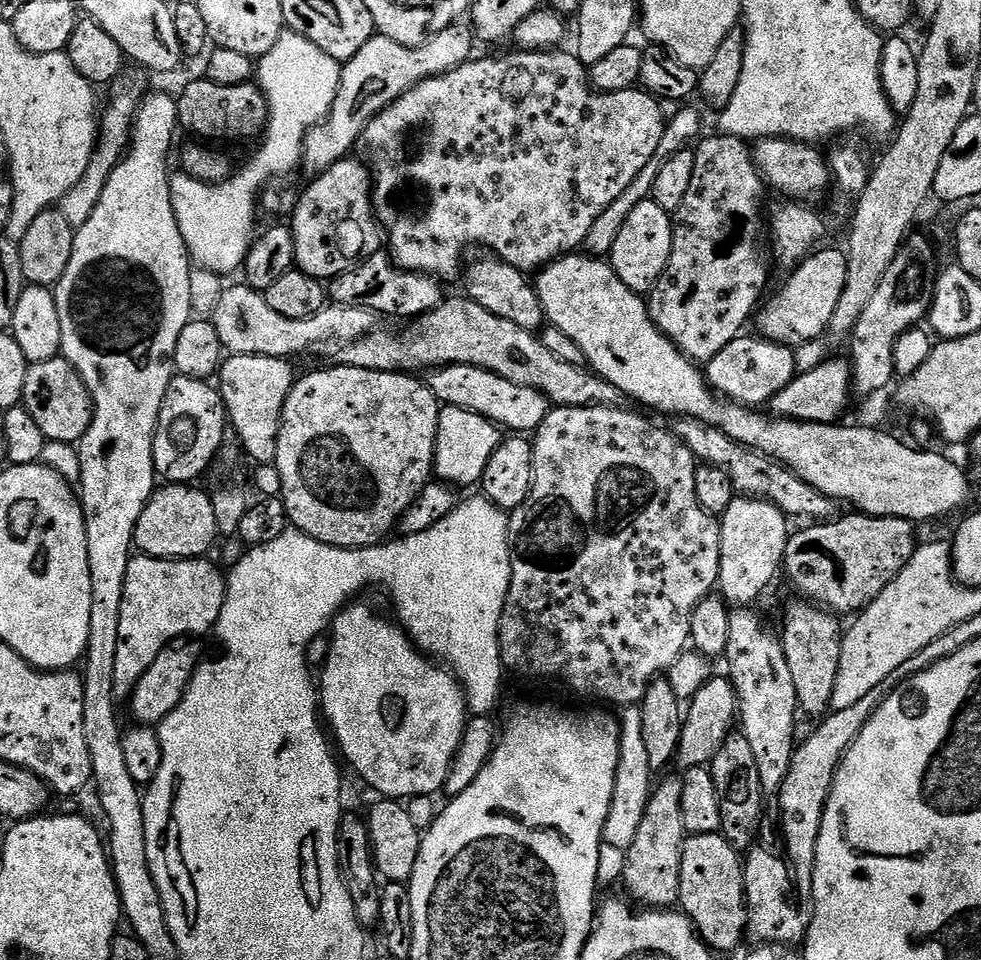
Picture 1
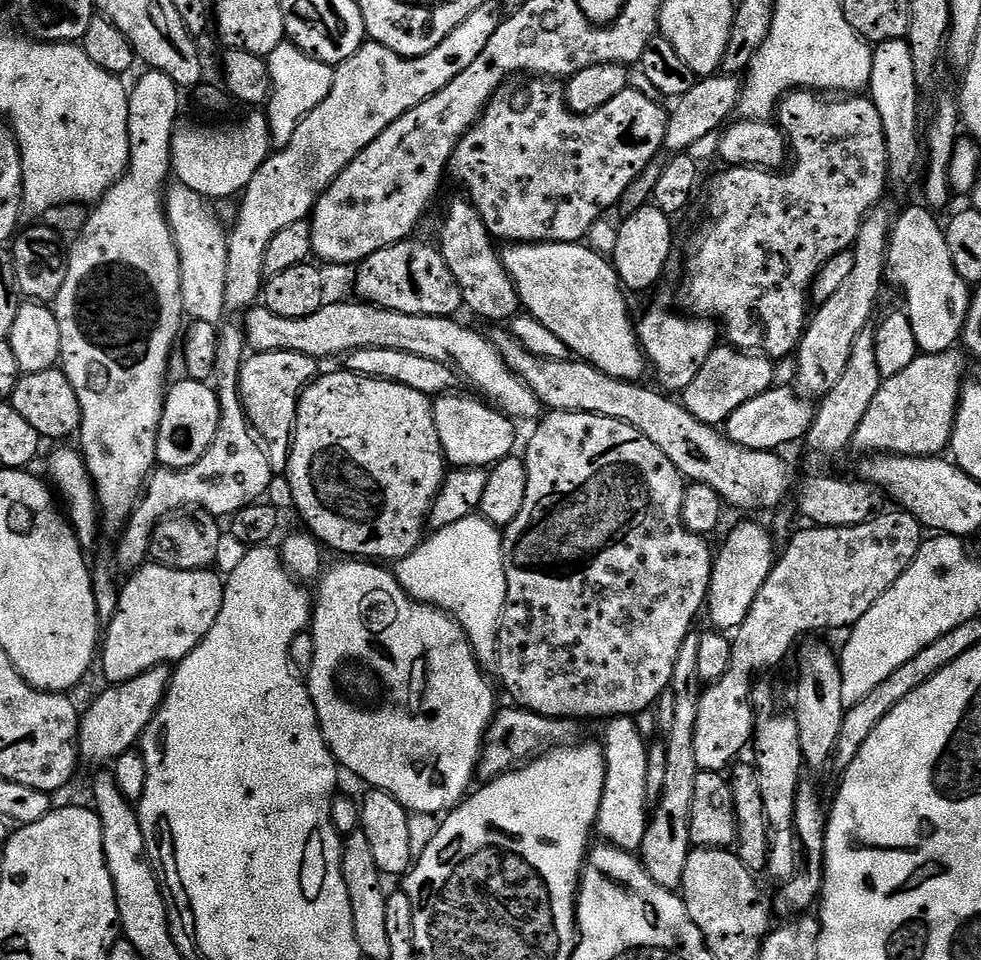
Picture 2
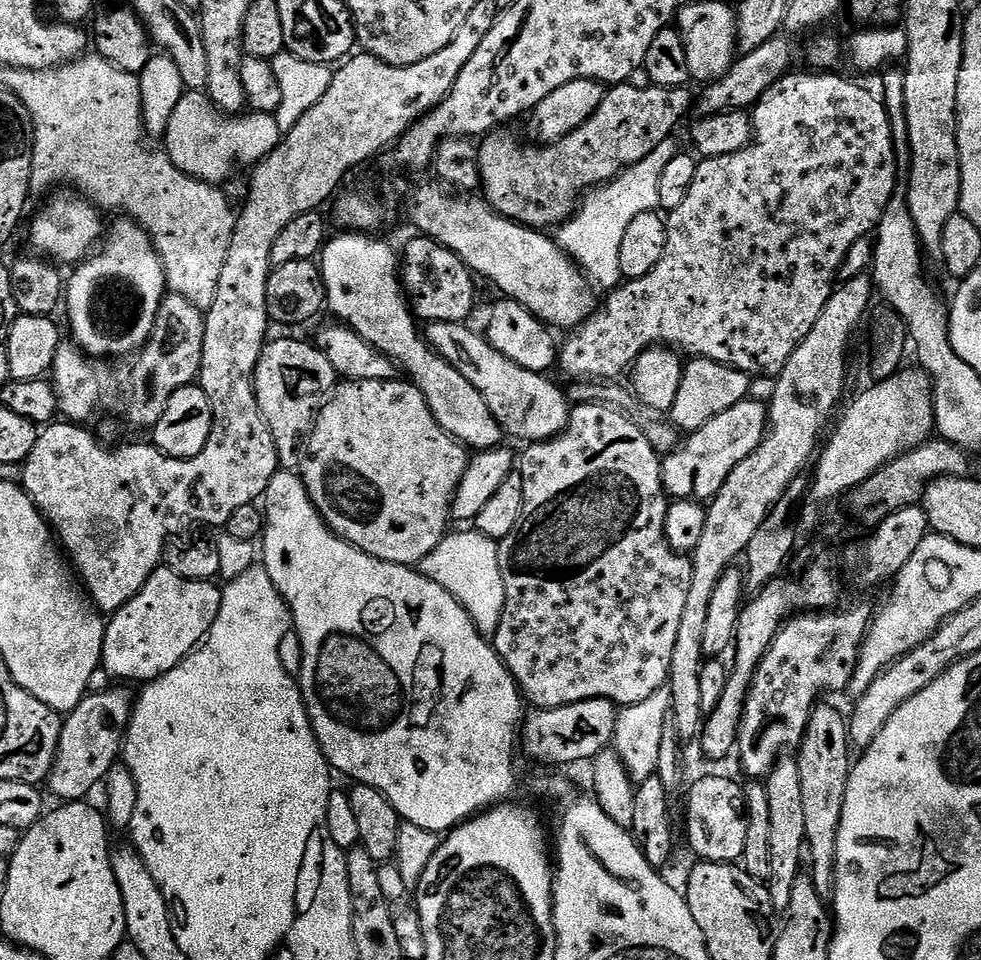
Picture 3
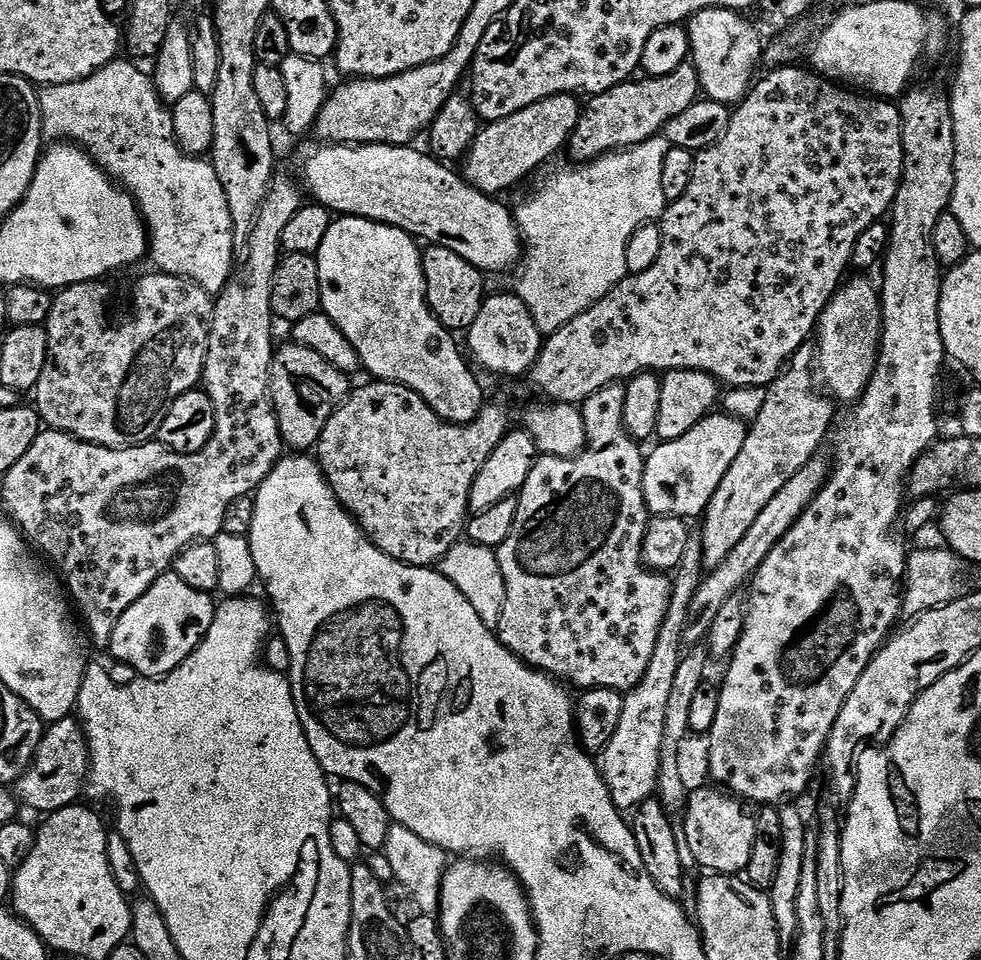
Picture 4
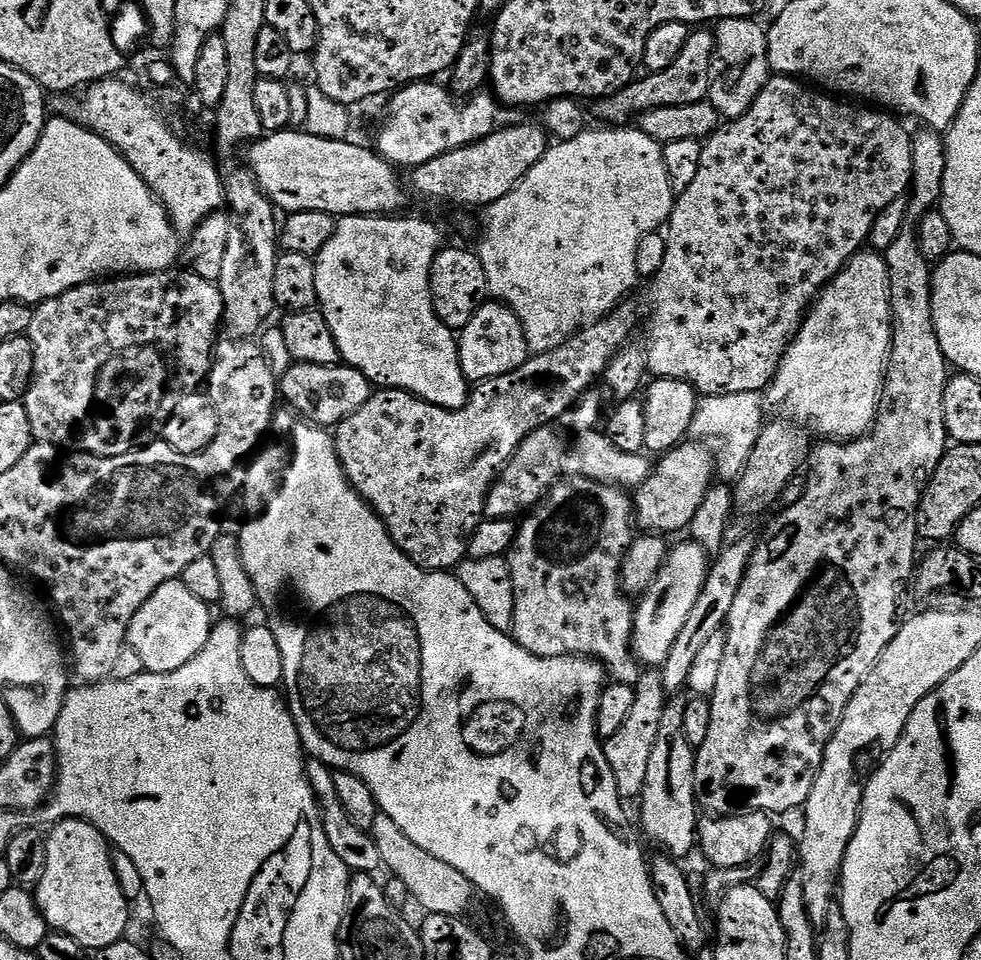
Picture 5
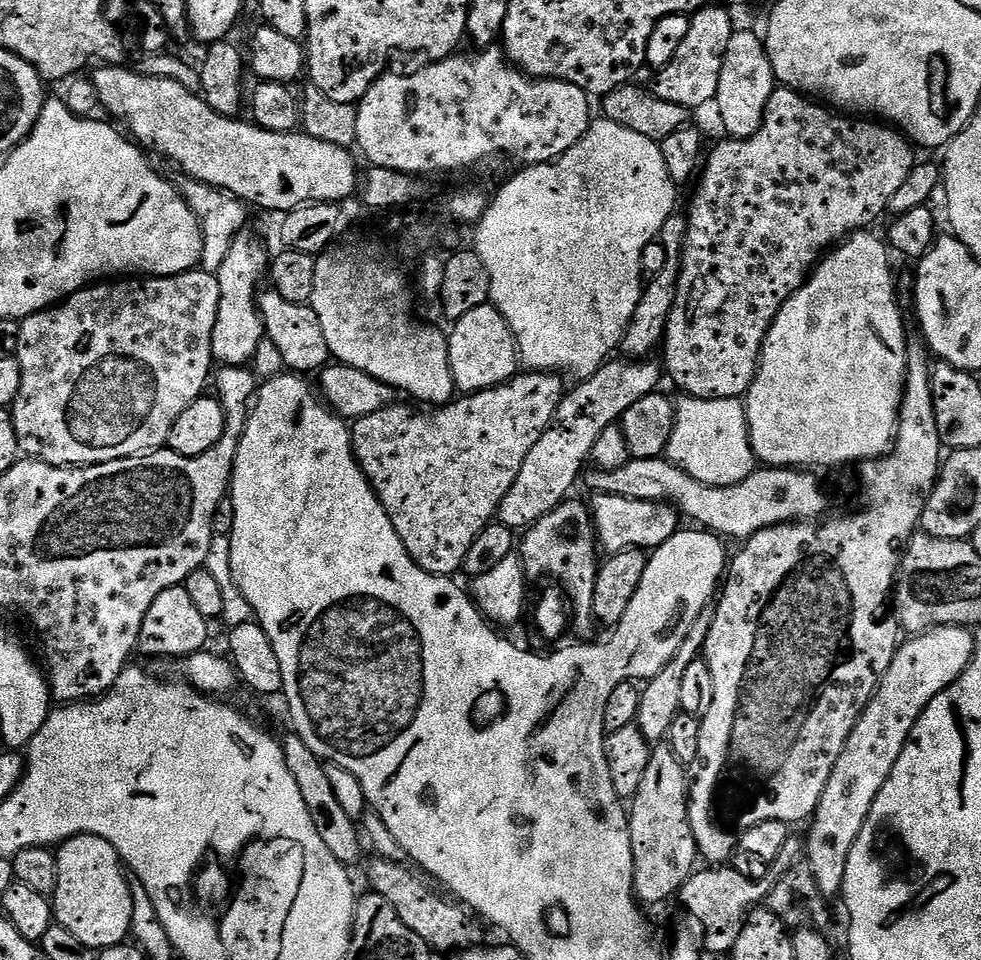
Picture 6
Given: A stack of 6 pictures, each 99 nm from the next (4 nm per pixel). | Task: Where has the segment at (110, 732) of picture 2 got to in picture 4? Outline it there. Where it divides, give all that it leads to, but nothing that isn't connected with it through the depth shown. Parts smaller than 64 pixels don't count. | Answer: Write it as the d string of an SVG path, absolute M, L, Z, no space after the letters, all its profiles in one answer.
M69 718L49 723L32 764L14 785L15 795L23 807L25 804L43 814L57 812L77 803L83 792L85 795L89 767L88 737L80 727L79 719Z

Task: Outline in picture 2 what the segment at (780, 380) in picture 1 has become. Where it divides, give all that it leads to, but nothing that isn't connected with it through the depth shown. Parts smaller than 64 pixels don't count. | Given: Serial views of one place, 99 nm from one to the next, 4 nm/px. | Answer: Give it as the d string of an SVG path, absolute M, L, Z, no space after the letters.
M718 346L706 358L702 370L698 370L694 382L686 386L682 393L682 403L698 422L706 422L713 426L723 425L750 398L758 398L766 390L773 388L775 363L763 354L742 352L731 346Z

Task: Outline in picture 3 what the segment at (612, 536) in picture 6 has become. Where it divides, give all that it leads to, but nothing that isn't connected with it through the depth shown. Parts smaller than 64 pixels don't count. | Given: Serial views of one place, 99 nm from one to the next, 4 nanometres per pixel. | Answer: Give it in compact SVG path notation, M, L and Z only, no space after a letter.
M749 398L738 402L738 406L730 406L730 410L722 410L718 418L710 418L706 426L685 435L676 451L663 457L660 469L665 493L677 500L711 501L736 466L758 450L767 426L768 404L765 401Z

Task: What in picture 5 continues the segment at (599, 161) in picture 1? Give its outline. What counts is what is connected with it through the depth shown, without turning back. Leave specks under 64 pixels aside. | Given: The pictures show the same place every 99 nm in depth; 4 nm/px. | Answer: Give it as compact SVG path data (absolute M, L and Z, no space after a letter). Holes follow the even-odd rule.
M700 26L689 31L686 46L682 54L666 70L652 72L650 78L642 82L632 82L621 92L613 92L611 96L599 101L600 116L605 125L624 126L628 120L642 112L649 112L662 106L690 106L699 100L708 100L708 91L712 89L714 61L716 60L716 33L707 27ZM713 64L713 68L712 68Z

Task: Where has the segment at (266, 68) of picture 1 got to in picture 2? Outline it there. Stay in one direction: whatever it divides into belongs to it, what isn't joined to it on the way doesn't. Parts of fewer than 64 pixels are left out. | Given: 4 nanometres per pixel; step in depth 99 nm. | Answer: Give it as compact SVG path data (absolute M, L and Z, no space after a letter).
M291 42L279 44L266 59L272 79L272 95L268 97L266 115L273 145L283 146L294 138L294 130L298 130L302 118L306 118L306 114L310 114L310 110L317 108L330 94L334 68L308 56Z

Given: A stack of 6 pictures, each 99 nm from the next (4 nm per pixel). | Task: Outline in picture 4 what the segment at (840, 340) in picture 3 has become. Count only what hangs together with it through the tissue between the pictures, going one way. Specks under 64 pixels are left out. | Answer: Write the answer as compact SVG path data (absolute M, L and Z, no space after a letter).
M808 346L799 348L782 375L768 385L766 403L762 405L762 410L758 410L756 419L751 421L746 442L742 442L742 451L738 458L734 458L734 466L726 470L722 486L718 486L704 511L704 528L700 536L705 569L716 569L726 562L726 558L730 558L730 552L742 542L742 538L746 538L750 526L758 522L758 514L766 510L770 498L774 498L774 494L778 494L778 490L782 490L782 486L786 486L786 482L790 482L790 478L794 478L806 462L813 460L819 453L816 451L820 443L823 440L825 443L833 431L833 401L816 389L814 352L810 349Z

